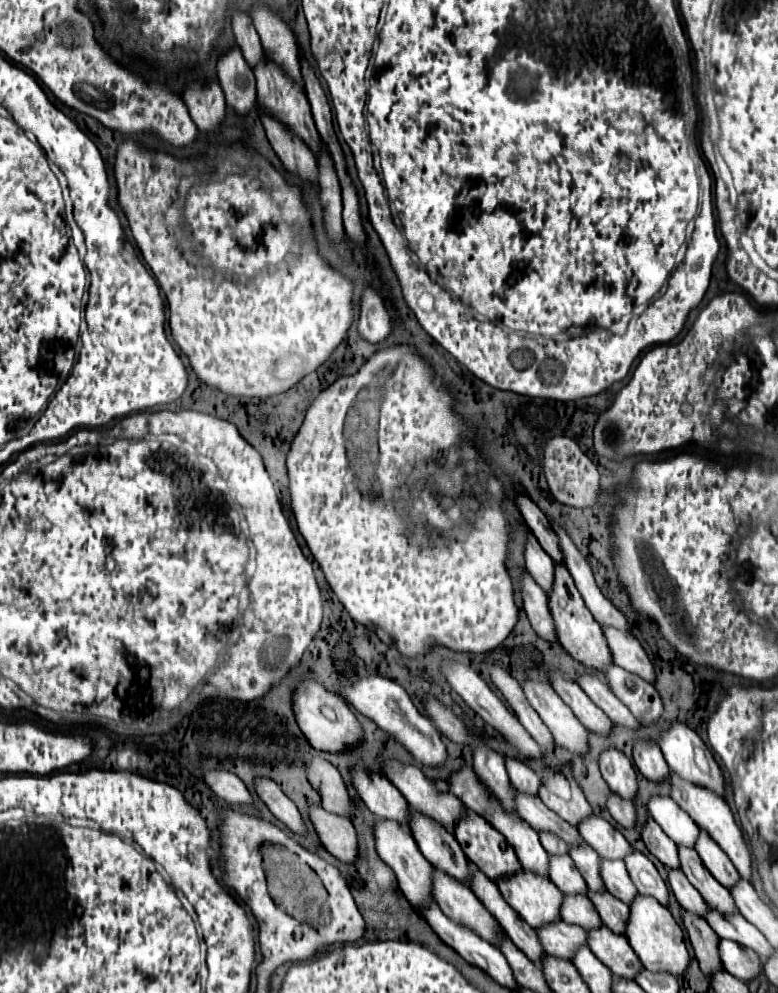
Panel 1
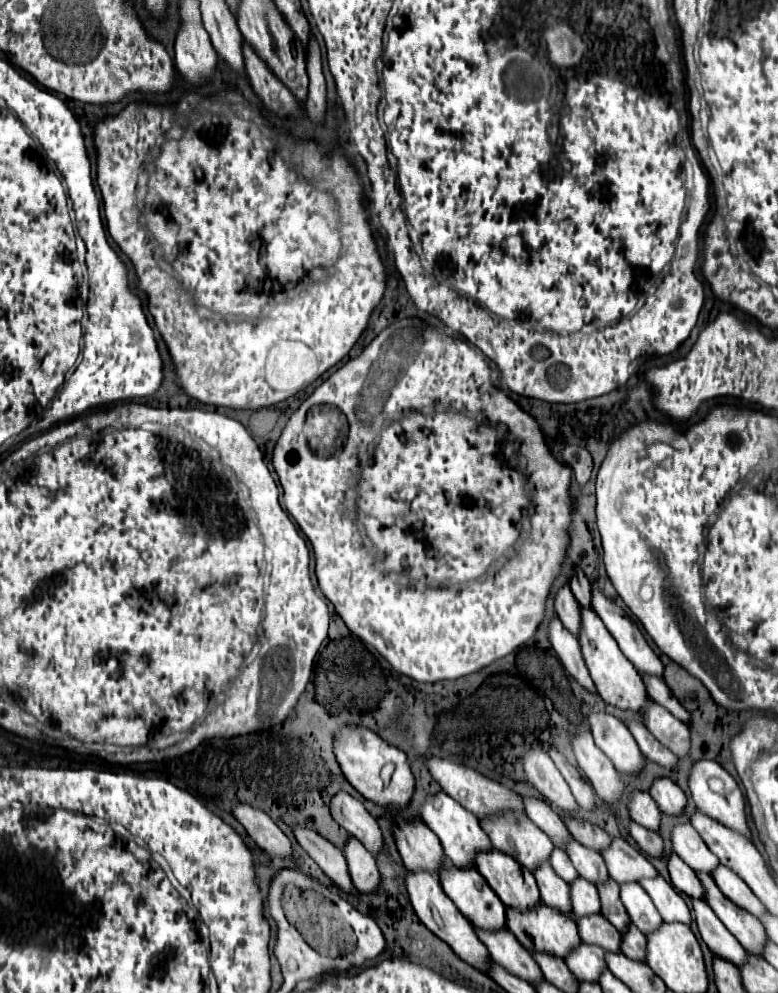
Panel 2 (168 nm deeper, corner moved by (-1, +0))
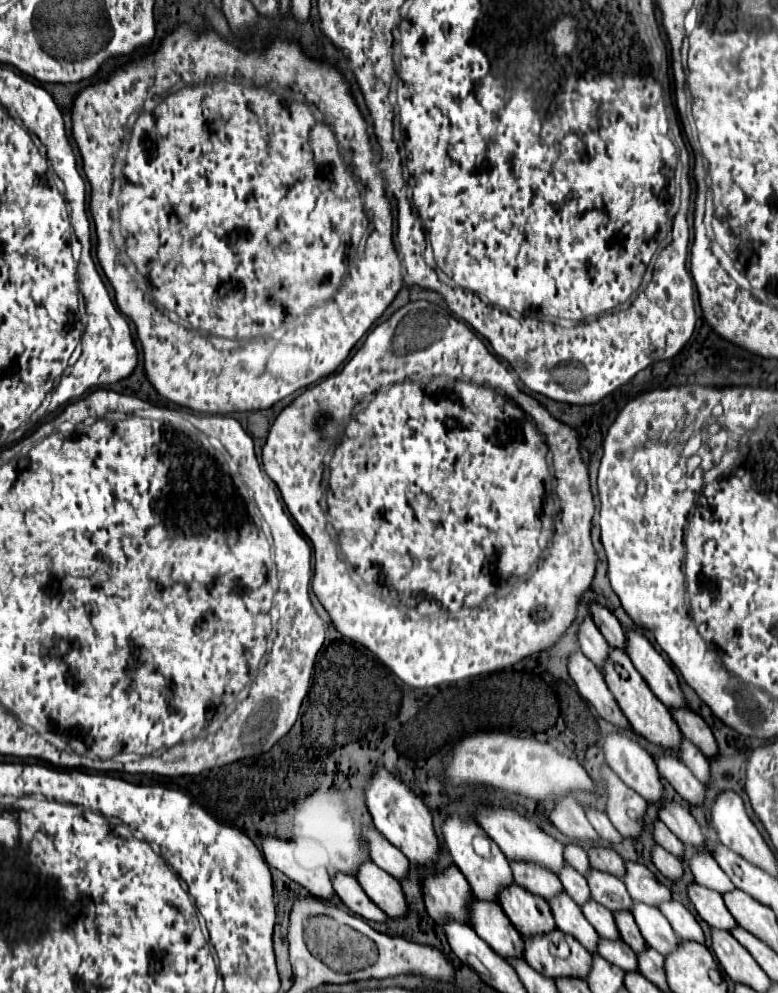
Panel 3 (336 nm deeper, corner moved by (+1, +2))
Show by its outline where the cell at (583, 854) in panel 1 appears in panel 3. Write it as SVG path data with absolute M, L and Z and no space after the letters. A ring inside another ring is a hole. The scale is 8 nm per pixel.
M619 911L619 913L615 913L615 923L617 923L617 927L619 927L619 933L621 933L623 941L625 941L635 953L641 953L641 951L647 947L645 939L643 939L641 933L639 933L639 927L637 927L637 923L635 923L635 919L633 919L633 915L631 915L629 911Z

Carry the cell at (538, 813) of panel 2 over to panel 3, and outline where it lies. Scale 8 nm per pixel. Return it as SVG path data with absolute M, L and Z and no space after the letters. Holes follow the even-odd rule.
M575 843L565 845L563 849L565 849L565 859L567 859L567 863L569 863L577 873L581 873L583 877L587 877L587 875L589 875L589 869L591 869L587 851L585 851L583 847L575 845Z

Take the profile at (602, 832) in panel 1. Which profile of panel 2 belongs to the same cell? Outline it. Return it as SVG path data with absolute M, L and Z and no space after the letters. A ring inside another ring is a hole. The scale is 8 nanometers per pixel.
M613 837L611 845L607 845L601 851L609 877L615 879L617 883L627 883L627 881L639 881L643 877L657 875L655 867L647 861L647 857L629 845L623 837Z

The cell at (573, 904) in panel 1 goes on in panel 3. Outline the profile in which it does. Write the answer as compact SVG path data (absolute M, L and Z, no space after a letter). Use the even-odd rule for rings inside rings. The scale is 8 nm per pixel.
M601 939L599 941L599 955L605 957L609 963L621 967L627 973L637 973L637 955L633 949L623 943L623 941L609 941Z

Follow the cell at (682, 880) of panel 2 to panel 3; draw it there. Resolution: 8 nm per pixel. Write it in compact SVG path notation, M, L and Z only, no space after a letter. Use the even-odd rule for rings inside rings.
M693 883L689 885L689 899L695 905L699 917L713 929L731 931L737 927L737 921L729 913L729 909L723 903L723 897L719 893L713 893L711 889L703 889L701 885Z

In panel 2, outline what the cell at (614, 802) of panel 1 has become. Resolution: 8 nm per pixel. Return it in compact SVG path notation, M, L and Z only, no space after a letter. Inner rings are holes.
M631 821L629 823L629 833L647 855L651 855L651 857L661 857L663 855L663 841L655 831L651 831L647 827L641 827L639 823Z

